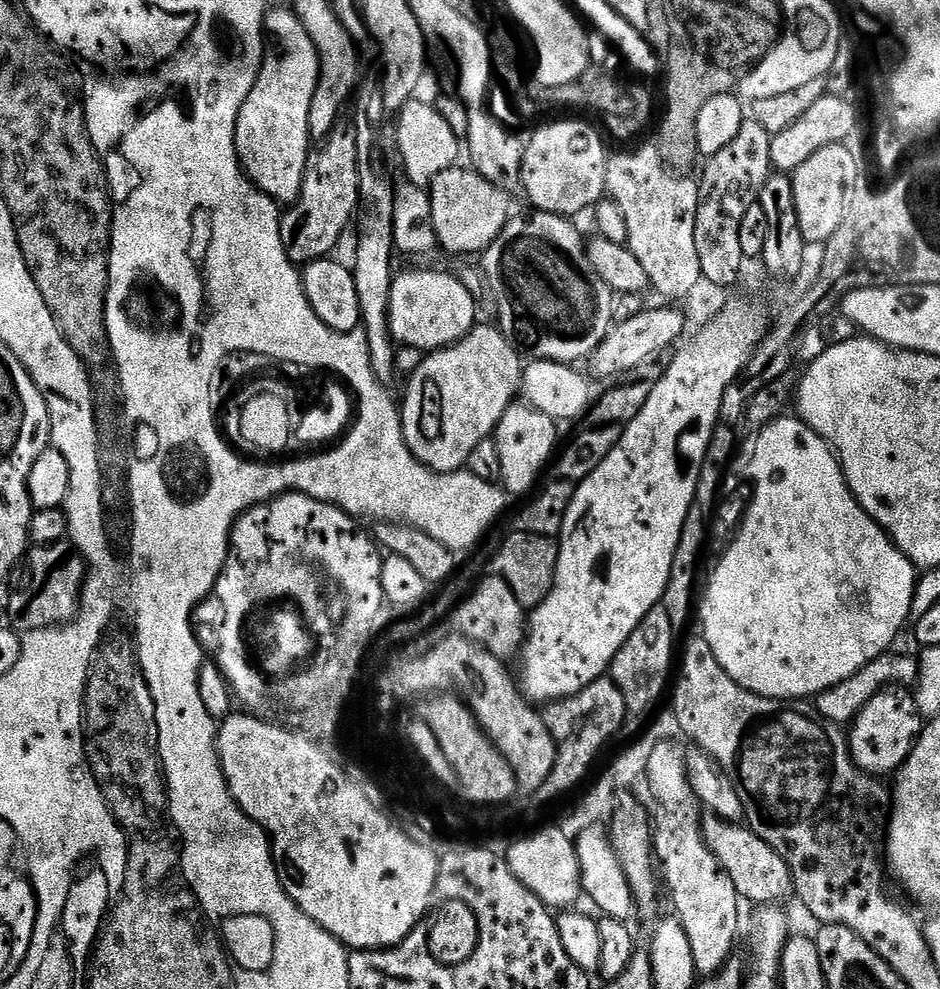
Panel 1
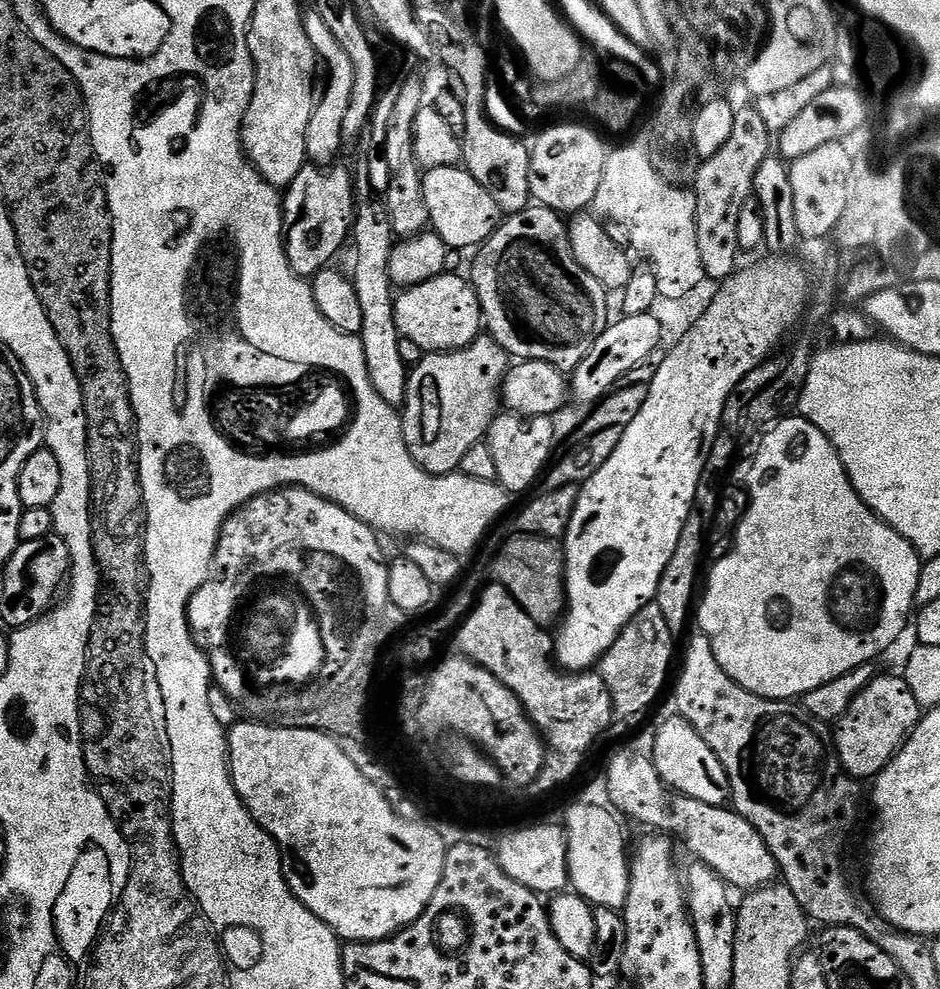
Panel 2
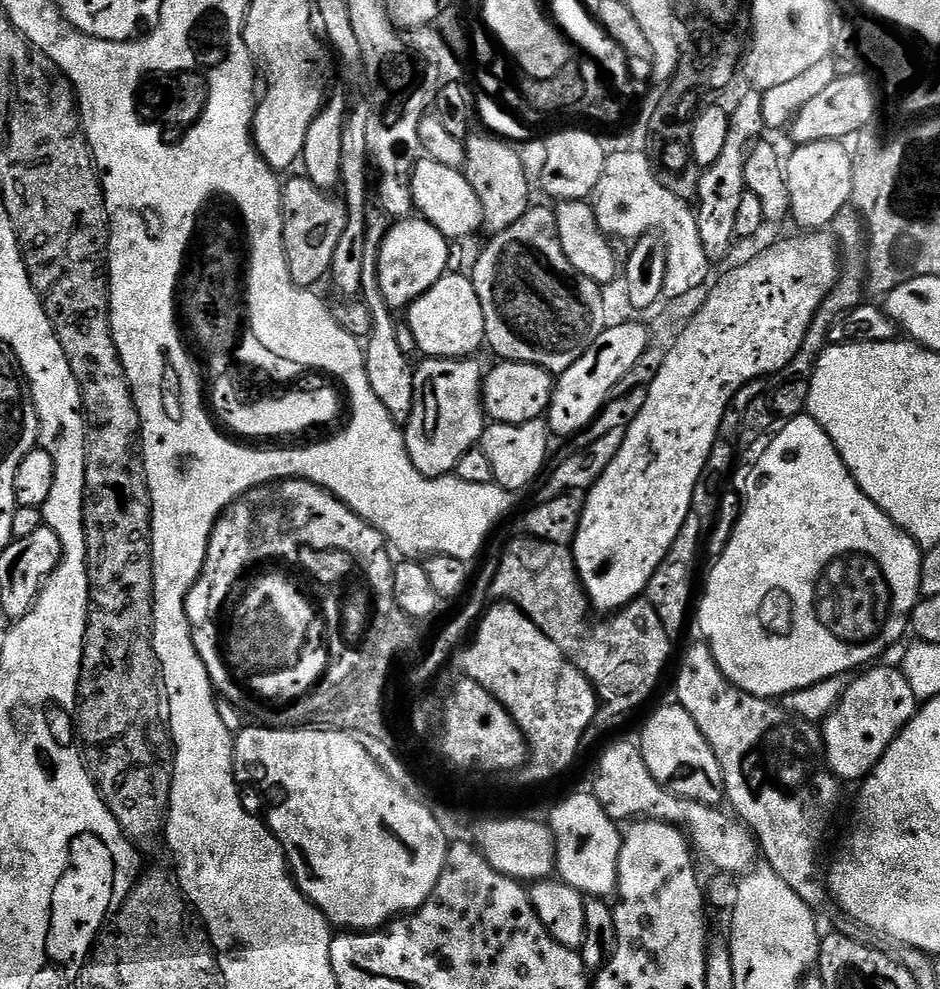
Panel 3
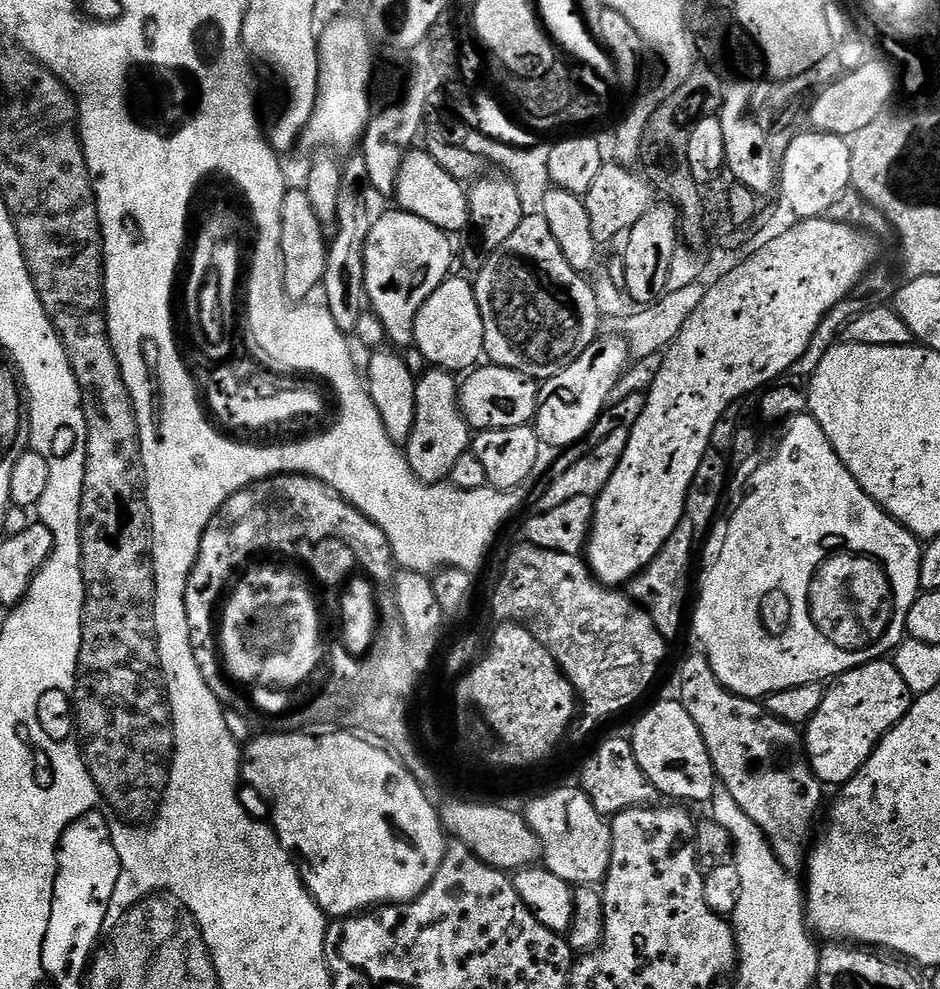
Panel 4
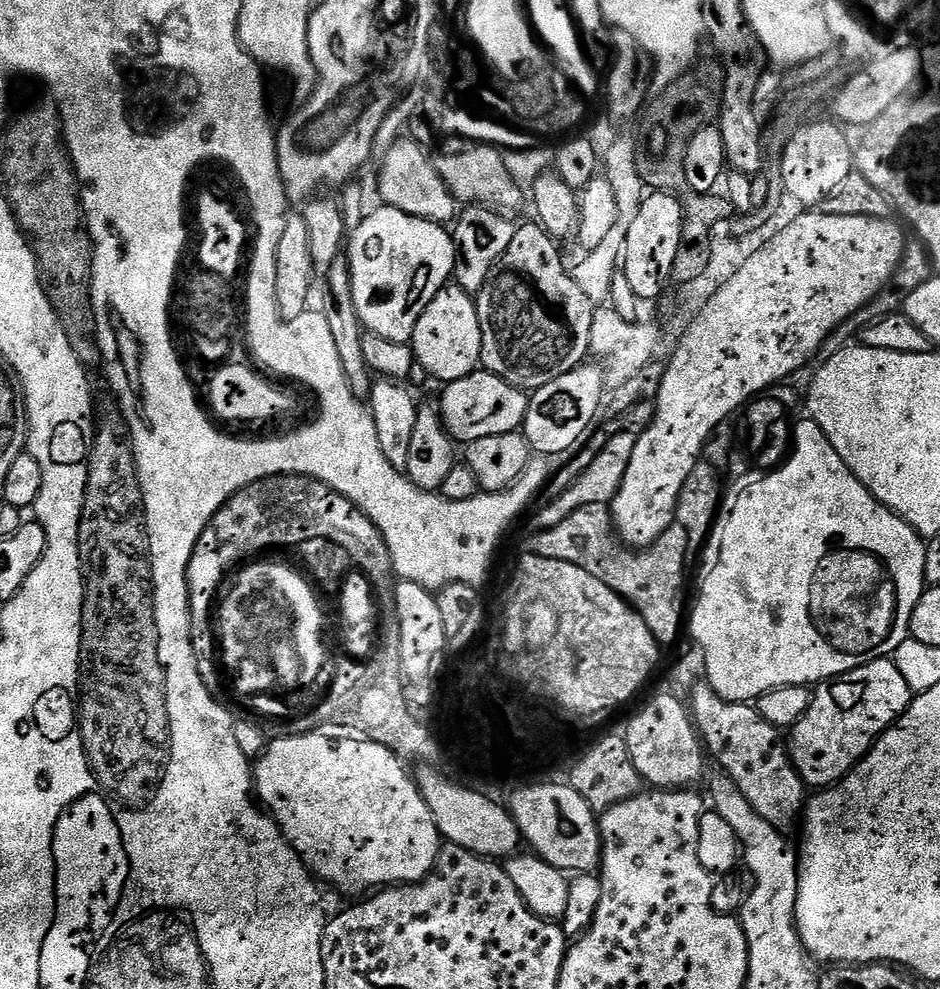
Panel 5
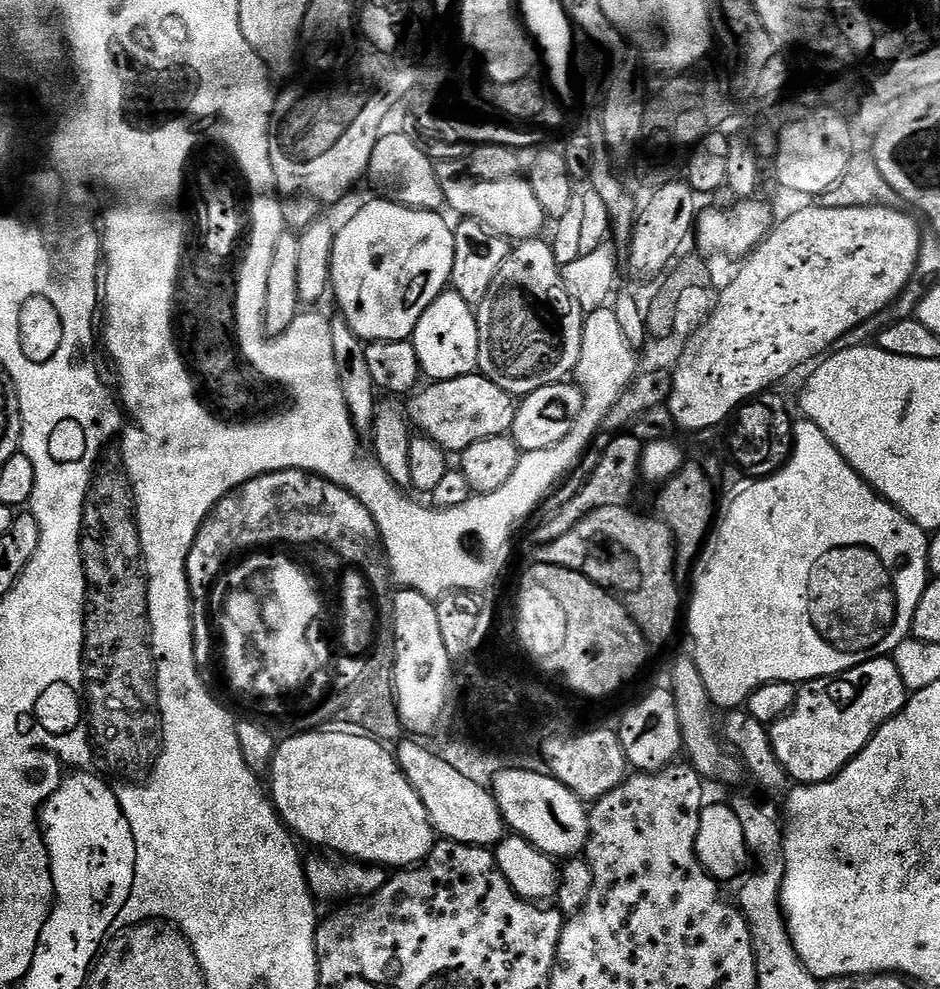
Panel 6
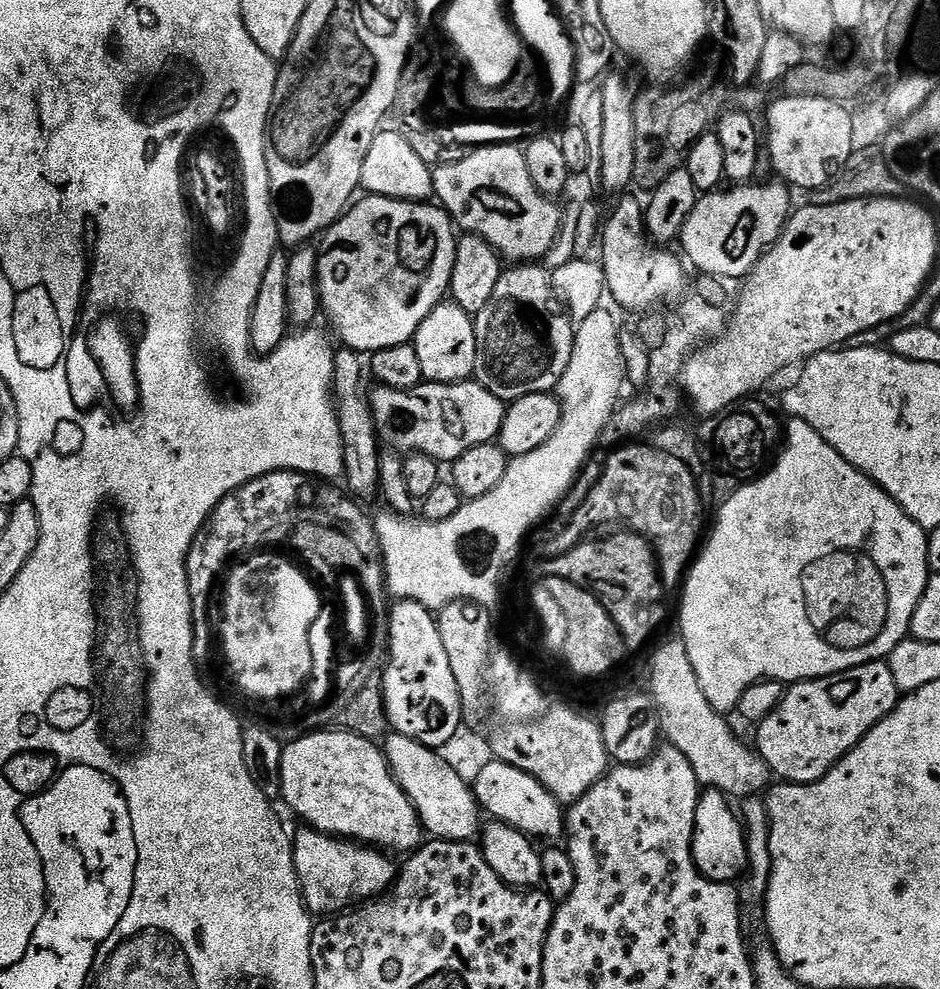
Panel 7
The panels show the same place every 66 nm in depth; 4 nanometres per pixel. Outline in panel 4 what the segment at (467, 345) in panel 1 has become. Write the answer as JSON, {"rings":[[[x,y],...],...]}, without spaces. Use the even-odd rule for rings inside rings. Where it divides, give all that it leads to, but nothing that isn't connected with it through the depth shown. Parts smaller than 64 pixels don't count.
{"rings":[[[428,370],[416,381],[416,413],[413,432],[406,443],[408,464],[423,484],[438,484],[447,481],[454,462],[470,448],[470,429],[460,410],[460,390],[453,373],[443,370]]]}

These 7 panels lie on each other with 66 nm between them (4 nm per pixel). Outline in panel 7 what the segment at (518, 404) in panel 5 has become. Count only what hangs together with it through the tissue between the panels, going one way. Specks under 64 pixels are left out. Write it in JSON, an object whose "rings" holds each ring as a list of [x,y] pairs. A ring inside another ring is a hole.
{"rings":[[[425,382],[411,392],[376,386],[371,389],[370,403],[379,439],[389,449],[400,454],[423,454],[437,462],[454,462],[474,446],[493,443],[502,430],[506,411],[505,401],[494,398],[490,390],[475,382]]]}

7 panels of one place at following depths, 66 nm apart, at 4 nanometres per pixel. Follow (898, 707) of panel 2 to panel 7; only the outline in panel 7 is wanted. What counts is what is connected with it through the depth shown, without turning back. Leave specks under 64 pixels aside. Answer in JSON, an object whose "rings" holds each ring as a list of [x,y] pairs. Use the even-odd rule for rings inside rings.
{"rings":[[[875,660],[836,676],[822,676],[818,680],[801,680],[793,683],[778,702],[778,706],[755,729],[755,751],[767,762],[781,781],[789,784],[813,784],[830,771],[849,750],[866,735],[886,714],[896,709],[901,693],[884,660]]]}

